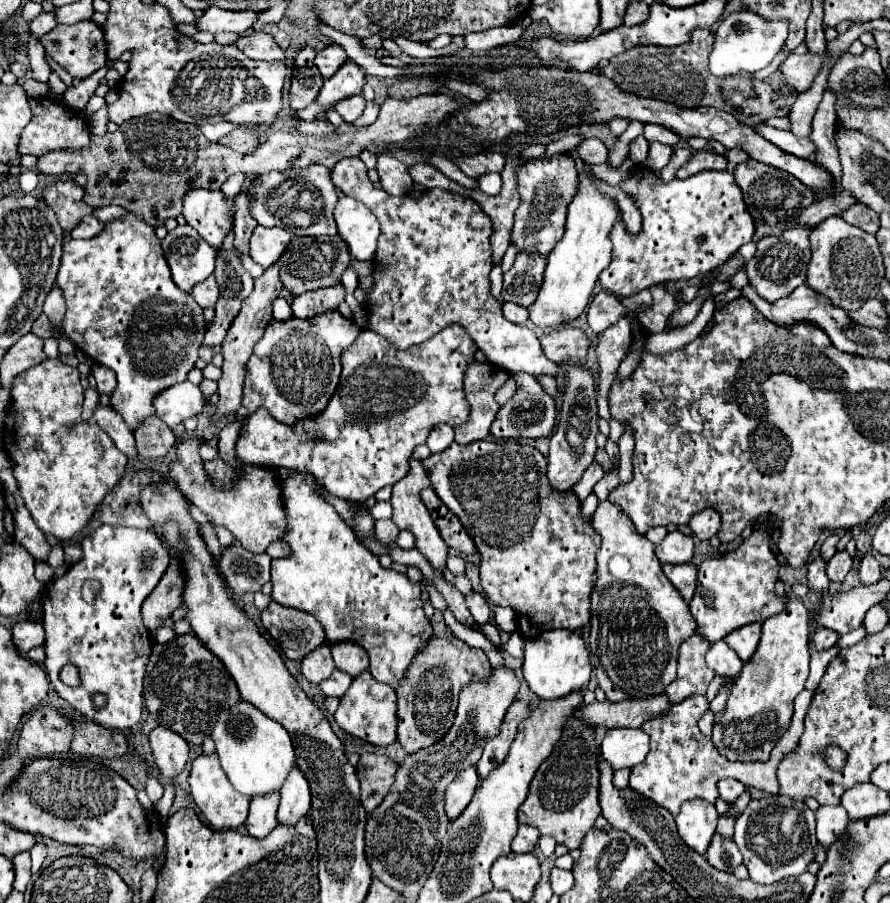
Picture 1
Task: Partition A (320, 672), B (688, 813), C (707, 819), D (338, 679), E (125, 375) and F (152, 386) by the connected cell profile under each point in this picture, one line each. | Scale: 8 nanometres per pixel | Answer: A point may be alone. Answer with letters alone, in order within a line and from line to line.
A
B C
D
E F

